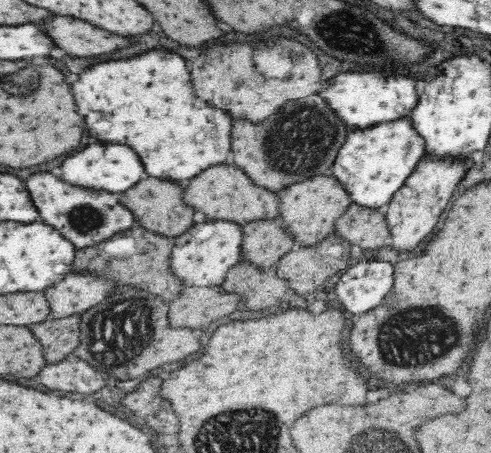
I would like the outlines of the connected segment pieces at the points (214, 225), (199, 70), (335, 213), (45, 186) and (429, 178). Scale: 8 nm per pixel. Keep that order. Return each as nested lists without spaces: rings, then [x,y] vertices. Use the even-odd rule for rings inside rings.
[[[222,220],[196,224],[176,240],[170,254],[170,272],[184,286],[219,287],[224,282],[228,270],[240,262],[240,240],[242,230],[238,224]]]
[[[214,46],[208,48],[204,54],[188,62],[188,68],[192,72],[192,84],[196,90],[196,96],[210,102],[214,108],[230,112],[234,118],[240,120],[252,120],[260,124],[260,120],[266,120],[266,116],[258,116],[258,100],[254,96],[254,84],[252,84],[252,72],[260,72],[256,68],[256,60],[252,60],[252,50],[250,46]]]
[[[316,176],[312,180],[292,184],[282,192],[278,192],[278,198],[280,198],[280,216],[278,216],[280,224],[284,232],[294,236],[296,246],[301,247],[310,247],[324,240],[332,232],[334,222],[348,208],[348,194],[344,192],[344,188],[340,188],[336,180],[324,178],[324,176]],[[288,210],[294,210],[294,212],[288,212]]]
[[[50,172],[32,174],[32,178],[26,180],[26,188],[42,220],[54,226],[64,238],[72,240],[76,248],[94,246],[116,235],[118,230],[130,228],[130,224],[134,222],[132,214],[124,206],[118,204],[114,194],[96,192],[96,190],[90,192],[86,188],[72,188],[70,184],[64,184],[62,180],[54,178]]]
[[[424,156],[426,158],[418,163],[416,170],[408,176],[406,184],[392,195],[392,200],[383,209],[389,230],[389,246],[397,253],[416,248],[416,244],[420,244],[434,230],[440,220],[440,214],[448,204],[452,190],[467,172],[466,160],[444,160],[435,156]]]

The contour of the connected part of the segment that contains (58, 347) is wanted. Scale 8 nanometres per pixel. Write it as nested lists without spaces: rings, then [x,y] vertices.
[[[68,316],[64,320],[44,320],[30,326],[30,332],[44,348],[44,358],[48,364],[58,364],[76,348],[78,322],[80,316]]]

